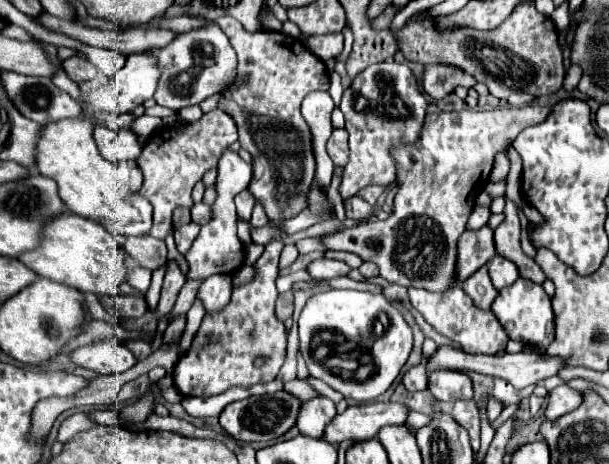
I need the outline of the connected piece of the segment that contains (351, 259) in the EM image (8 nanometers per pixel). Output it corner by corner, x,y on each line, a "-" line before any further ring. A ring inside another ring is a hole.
326,252
324,254
326,258
338,258
338,260
344,260
348,266
352,266
352,268
358,268
360,264
362,264
362,260
360,260
360,256
356,256
356,254
352,254
352,252

